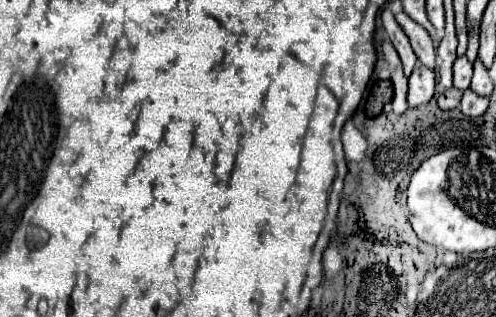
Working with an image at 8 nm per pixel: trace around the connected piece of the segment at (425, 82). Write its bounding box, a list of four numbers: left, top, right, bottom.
[408,67,434,107]

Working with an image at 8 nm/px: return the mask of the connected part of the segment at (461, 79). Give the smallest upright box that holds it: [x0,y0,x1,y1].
[454,57,472,89]

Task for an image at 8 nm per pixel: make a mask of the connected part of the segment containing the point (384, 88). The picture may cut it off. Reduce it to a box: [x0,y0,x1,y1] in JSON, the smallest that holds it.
[364,81,392,115]

